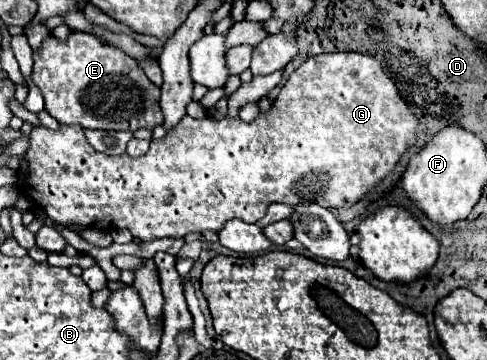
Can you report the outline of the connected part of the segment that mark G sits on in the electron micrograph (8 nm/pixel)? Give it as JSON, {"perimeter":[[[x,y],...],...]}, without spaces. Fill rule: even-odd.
{"perimeter":[[[332,52],[332,54],[318,54],[318,56],[310,56],[298,70],[294,70],[290,74],[290,78],[286,80],[284,88],[280,90],[278,98],[274,100],[272,108],[268,110],[268,114],[260,114],[252,124],[244,124],[240,118],[222,118],[222,120],[210,120],[210,118],[202,118],[202,120],[194,120],[190,116],[184,116],[180,120],[180,124],[170,130],[162,140],[152,140],[150,142],[150,150],[144,156],[132,158],[128,154],[122,156],[104,156],[102,152],[96,152],[88,140],[84,138],[84,130],[80,126],[62,126],[58,130],[50,130],[44,126],[36,126],[32,128],[30,136],[28,136],[28,150],[26,154],[20,156],[20,168],[18,168],[18,180],[16,180],[16,188],[22,196],[30,198],[30,202],[44,210],[48,214],[50,220],[54,220],[56,224],[62,226],[86,226],[86,228],[98,228],[98,230],[118,230],[118,228],[128,228],[132,232],[134,238],[142,240],[142,242],[150,242],[150,240],[160,240],[160,238],[184,238],[190,232],[204,232],[204,230],[214,230],[218,232],[224,222],[232,220],[232,218],[240,218],[244,222],[256,222],[266,214],[266,208],[270,202],[282,202],[288,206],[294,206],[298,202],[318,202],[324,208],[348,208],[352,206],[356,200],[360,200],[372,186],[376,186],[400,160],[400,156],[406,152],[406,148],[410,148],[414,144],[416,138],[416,128],[418,128],[418,120],[414,118],[414,114],[408,110],[406,102],[402,100],[398,88],[394,86],[394,82],[388,78],[388,74],[382,70],[380,62],[368,54],[360,54],[360,52]]]}

